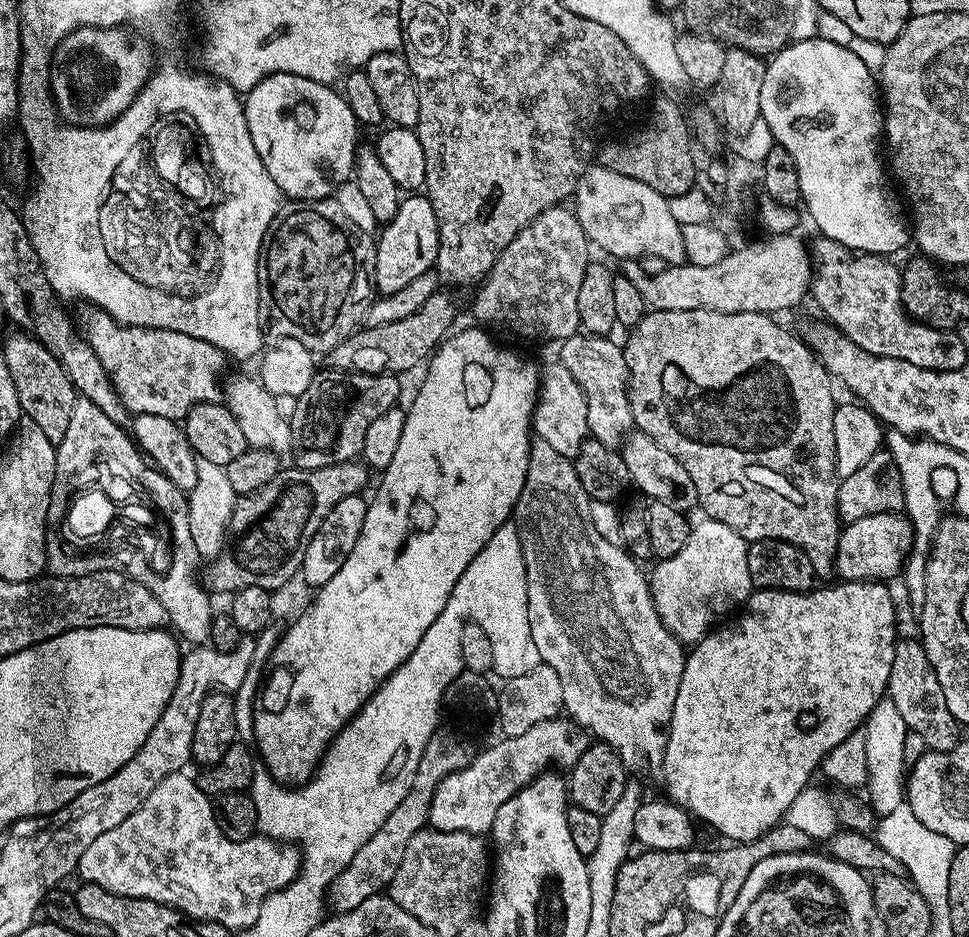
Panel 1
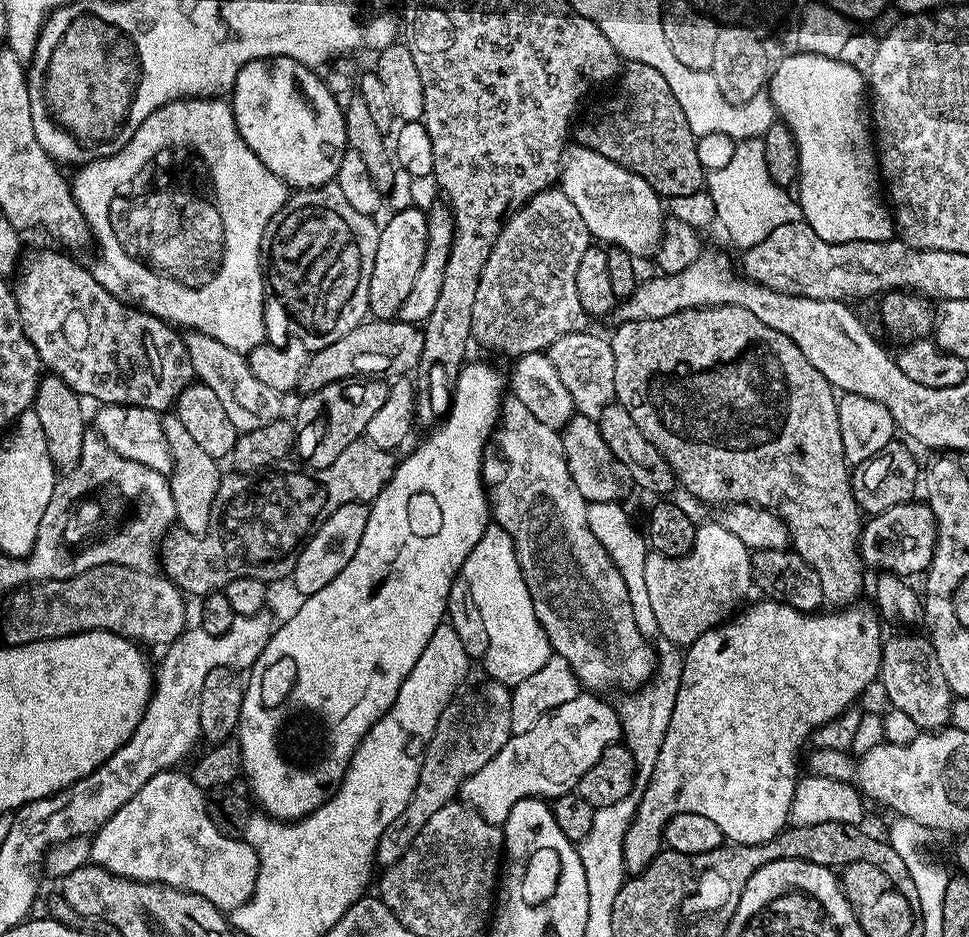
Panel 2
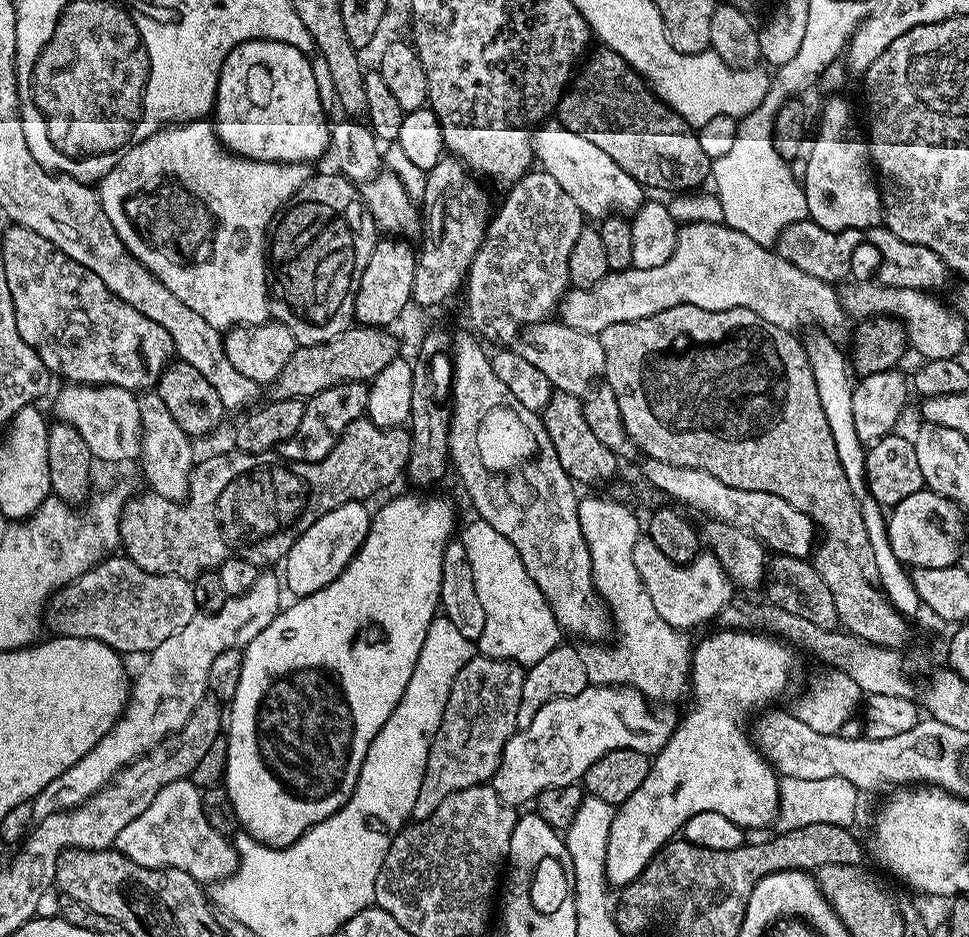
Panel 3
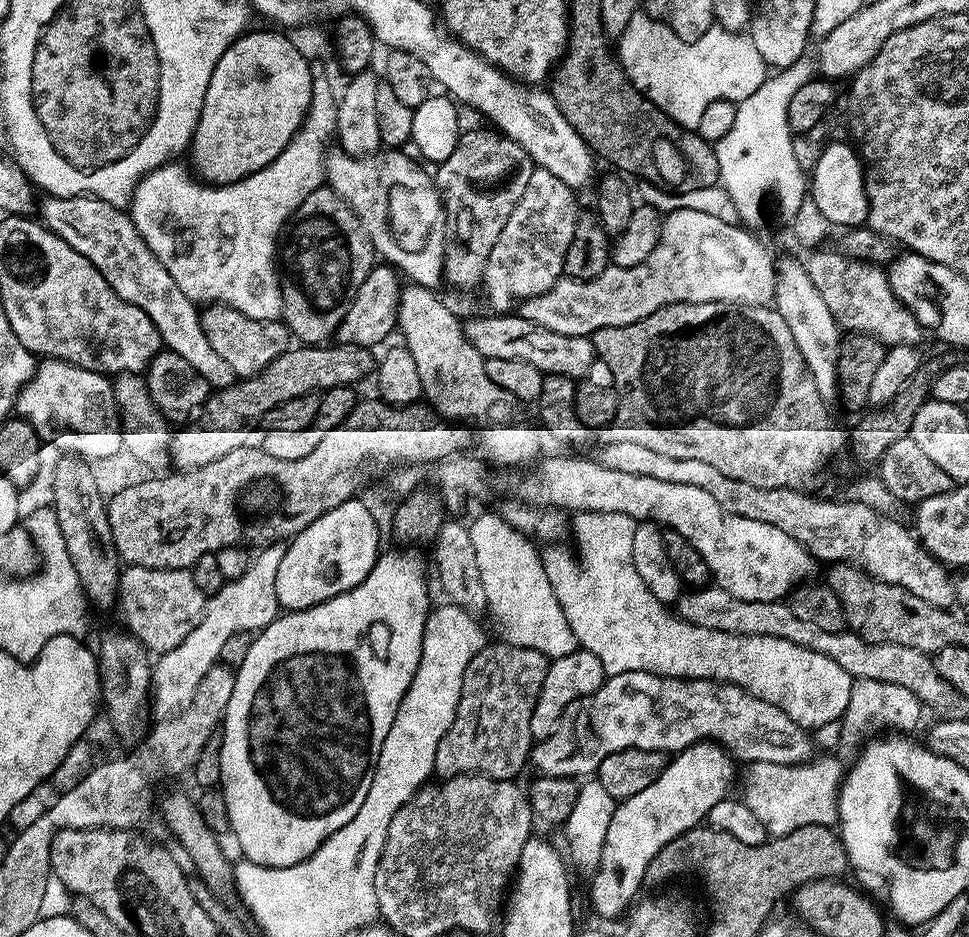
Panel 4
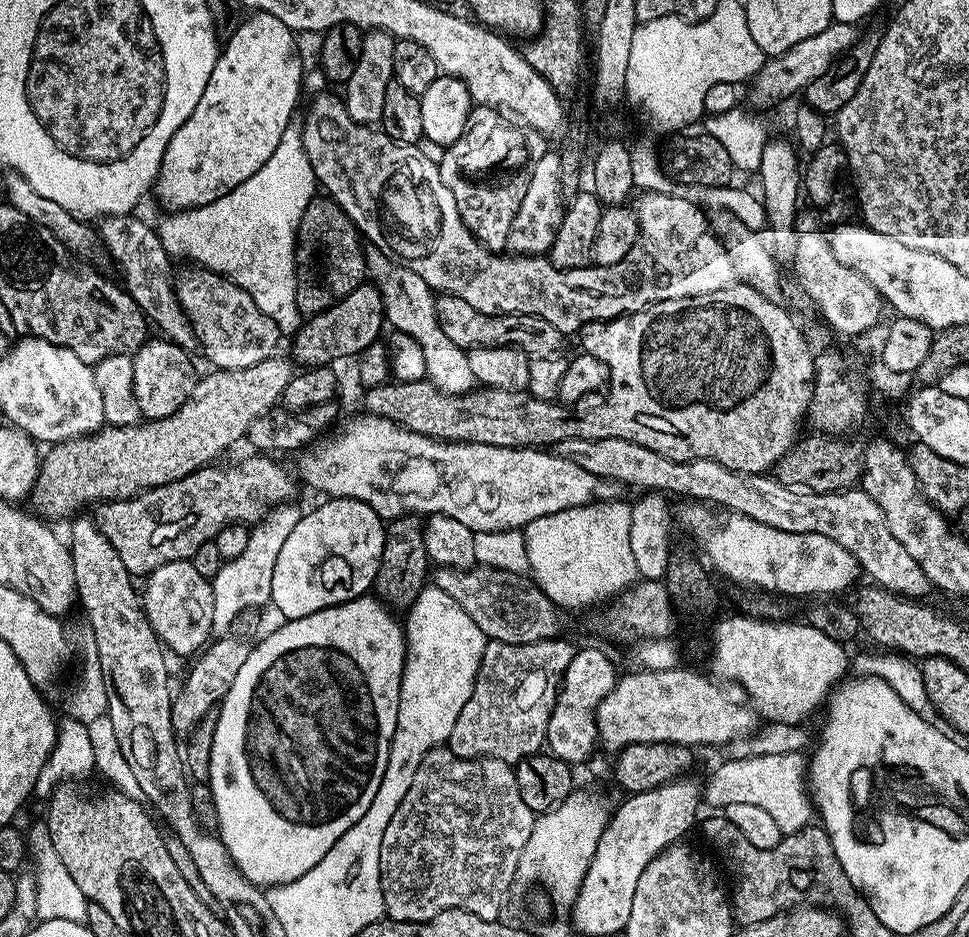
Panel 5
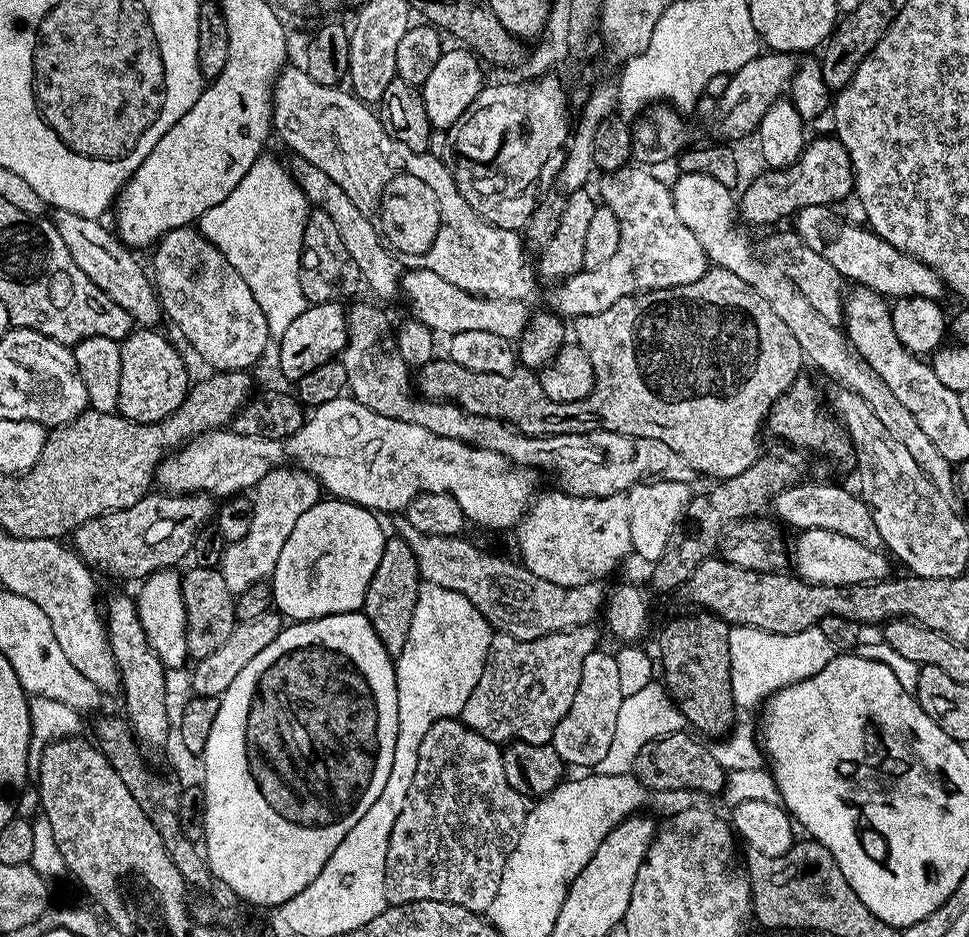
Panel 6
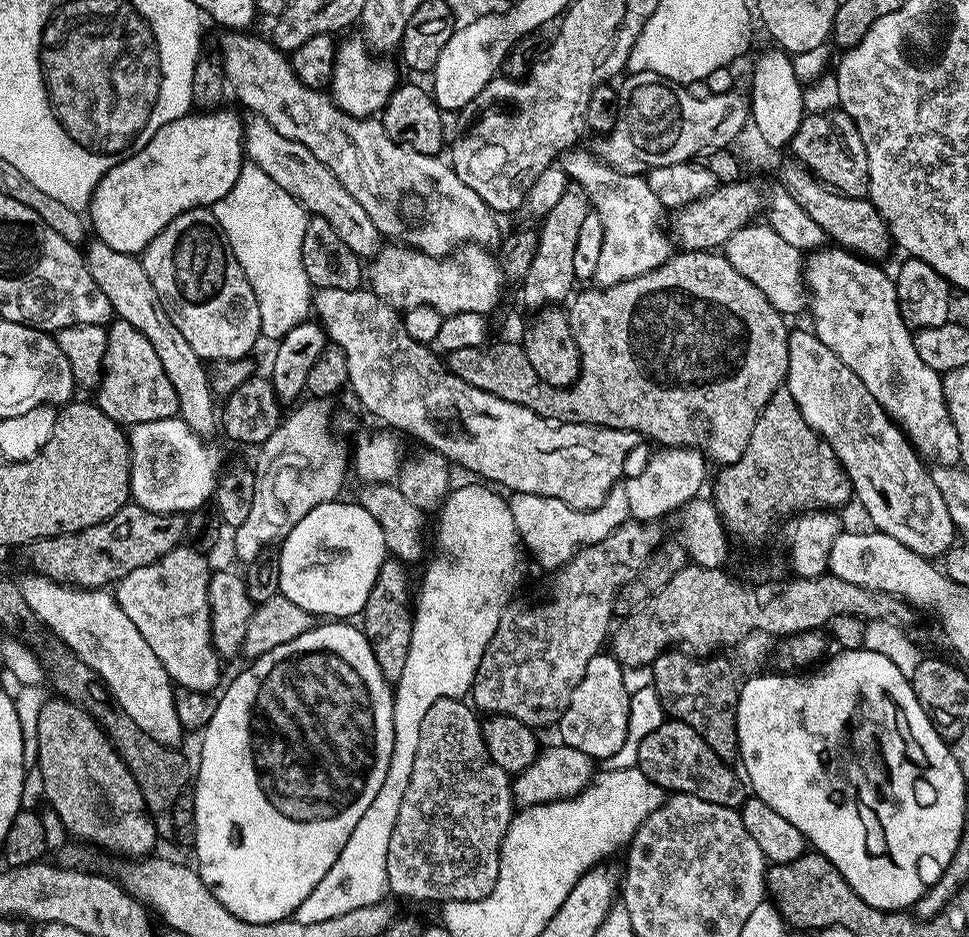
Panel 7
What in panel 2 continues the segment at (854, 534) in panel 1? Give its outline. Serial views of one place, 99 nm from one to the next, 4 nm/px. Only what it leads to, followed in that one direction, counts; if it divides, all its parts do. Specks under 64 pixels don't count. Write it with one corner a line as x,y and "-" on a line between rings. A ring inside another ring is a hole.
909,502
898,506
890,506
890,510
873,515
869,519
872,521
869,524
867,521
863,525
860,534
860,556
869,569
883,569
885,573
895,573
903,578
912,578
915,572
920,572
919,574
927,573
936,545
936,515
932,513
931,503
916,503

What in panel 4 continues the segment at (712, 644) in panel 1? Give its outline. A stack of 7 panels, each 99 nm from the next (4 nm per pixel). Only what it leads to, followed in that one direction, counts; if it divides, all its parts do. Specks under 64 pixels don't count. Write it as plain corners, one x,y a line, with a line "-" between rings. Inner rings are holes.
692,744
689,748
683,748
681,752
675,753
662,770
662,774
658,774
658,778
654,778
654,782
646,786
646,790
634,794
634,798
619,801
613,807
610,827
606,830
606,846
602,846
602,858
590,876
592,908
598,915
623,917
633,907
634,901
641,895
640,888
645,887
646,866
650,866
654,854
658,854
658,850
662,850
666,842
678,838
678,834
697,827
707,817
710,806
722,802
729,795
728,787
732,784
731,763
733,764
733,761
729,753
718,744

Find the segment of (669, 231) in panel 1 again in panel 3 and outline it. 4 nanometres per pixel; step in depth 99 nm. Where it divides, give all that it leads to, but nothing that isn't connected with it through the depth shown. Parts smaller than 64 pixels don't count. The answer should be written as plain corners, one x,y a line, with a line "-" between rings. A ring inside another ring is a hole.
544,122
532,133
532,151
539,167
548,172
574,198
585,217
603,218
616,214
635,214
646,199
645,189
614,158
610,158
587,138
566,130
559,122

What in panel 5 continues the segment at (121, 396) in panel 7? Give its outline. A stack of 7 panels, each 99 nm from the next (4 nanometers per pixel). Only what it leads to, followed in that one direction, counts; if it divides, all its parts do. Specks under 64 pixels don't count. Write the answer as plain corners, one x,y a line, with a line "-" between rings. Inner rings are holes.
149,338
132,356
134,366
134,398
138,398
140,414
144,420
166,418
190,398
198,379
189,353
167,338

